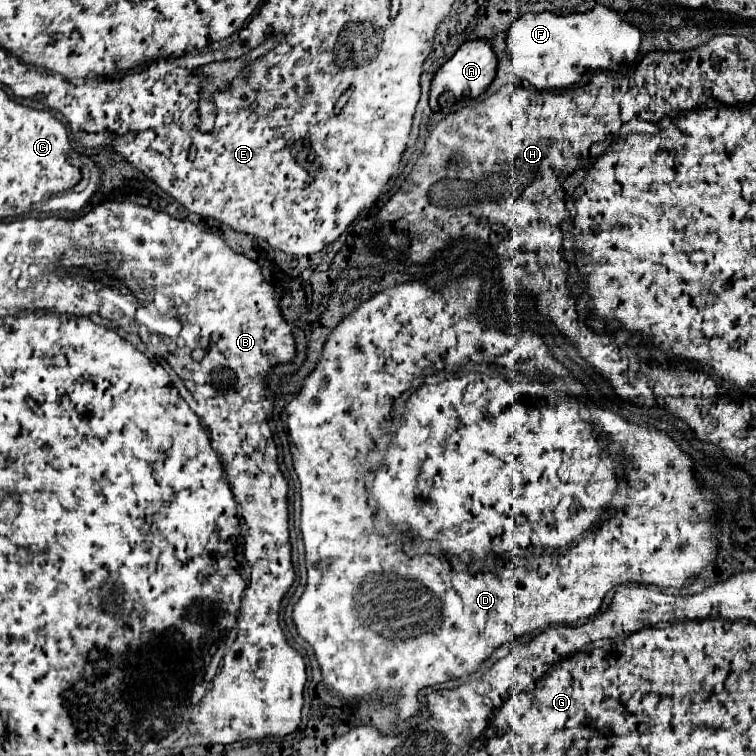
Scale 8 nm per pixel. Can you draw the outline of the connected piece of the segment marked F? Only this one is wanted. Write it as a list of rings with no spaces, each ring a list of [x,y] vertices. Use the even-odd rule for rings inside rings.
[[[598,5],[586,13],[526,13],[510,25],[508,51],[512,73],[536,89],[564,89],[586,71],[626,73],[640,49],[640,31],[616,11]]]

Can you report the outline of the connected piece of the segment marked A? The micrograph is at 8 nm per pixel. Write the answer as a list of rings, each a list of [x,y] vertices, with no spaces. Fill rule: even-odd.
[[[474,39],[470,43],[464,43],[442,67],[440,71],[434,75],[432,79],[432,89],[430,89],[430,107],[432,111],[438,111],[438,97],[446,91],[454,93],[454,97],[460,99],[476,99],[494,79],[496,75],[496,67],[498,67],[498,59],[490,47],[490,43],[486,43],[486,39]]]

